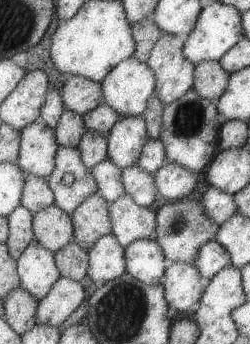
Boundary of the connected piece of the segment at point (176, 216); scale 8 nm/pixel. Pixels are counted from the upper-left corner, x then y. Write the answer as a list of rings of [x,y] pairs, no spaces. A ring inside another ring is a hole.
[[[203,200],[168,201],[157,210],[157,240],[163,245],[170,263],[196,264],[200,258],[200,248],[208,242],[216,241],[221,224],[213,220],[206,211]]]

